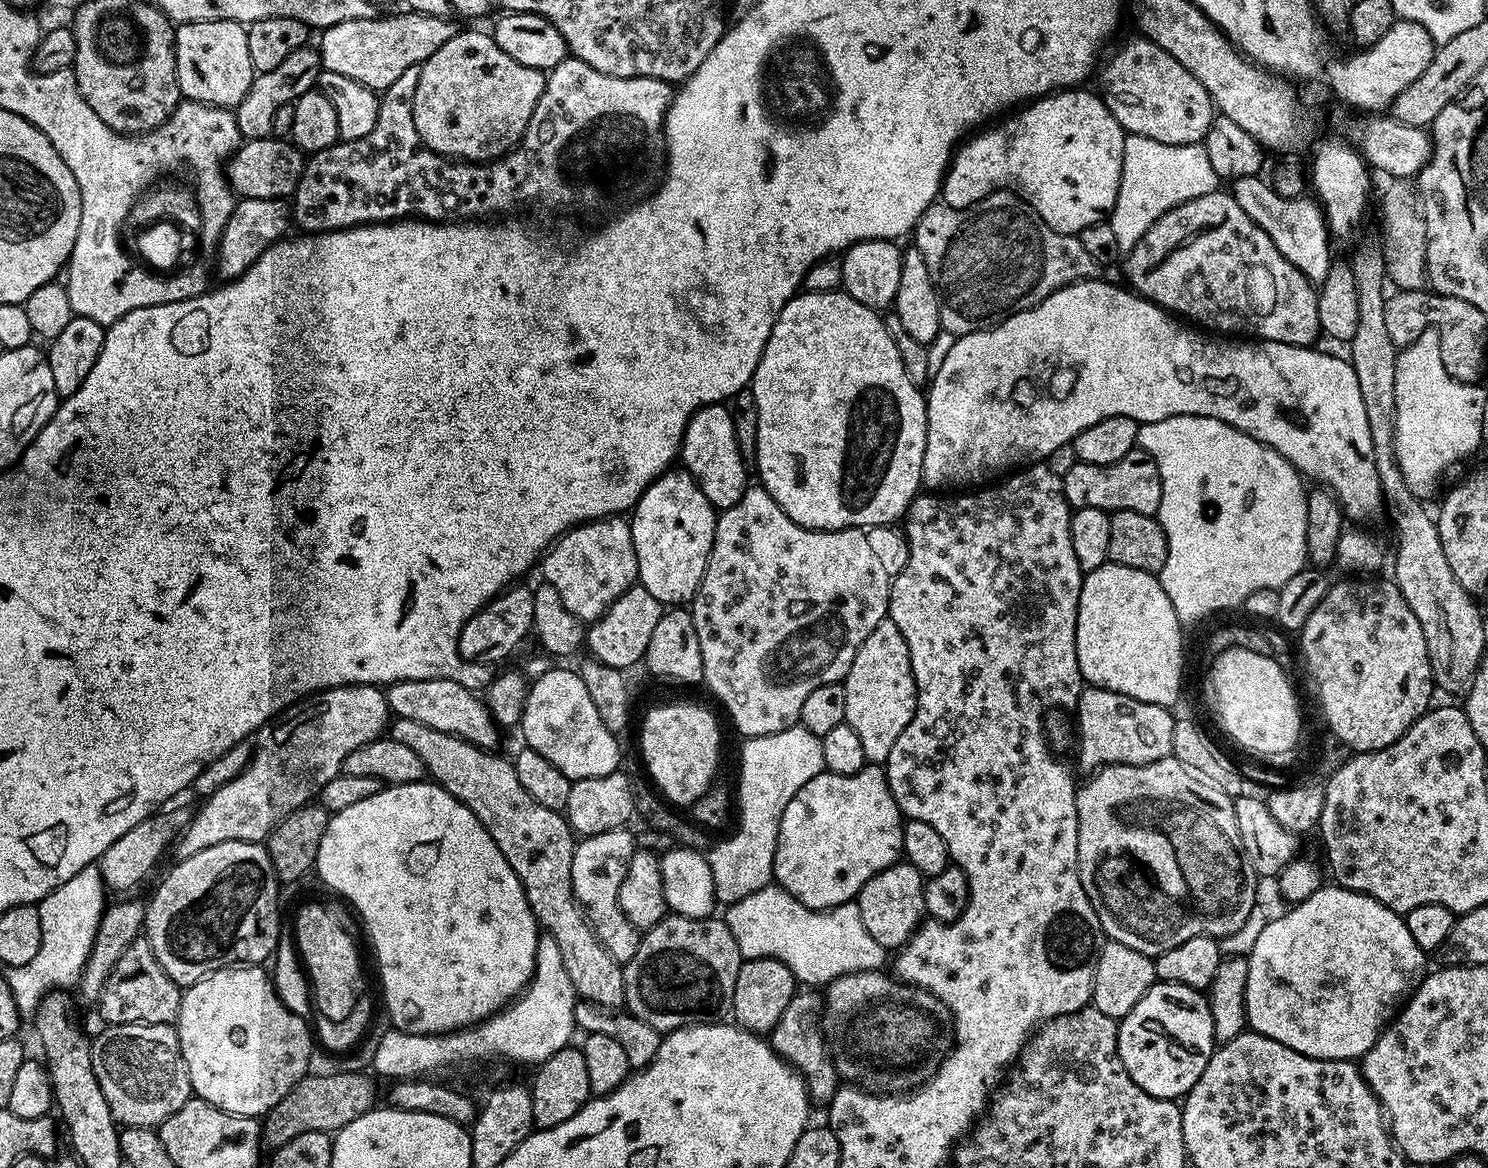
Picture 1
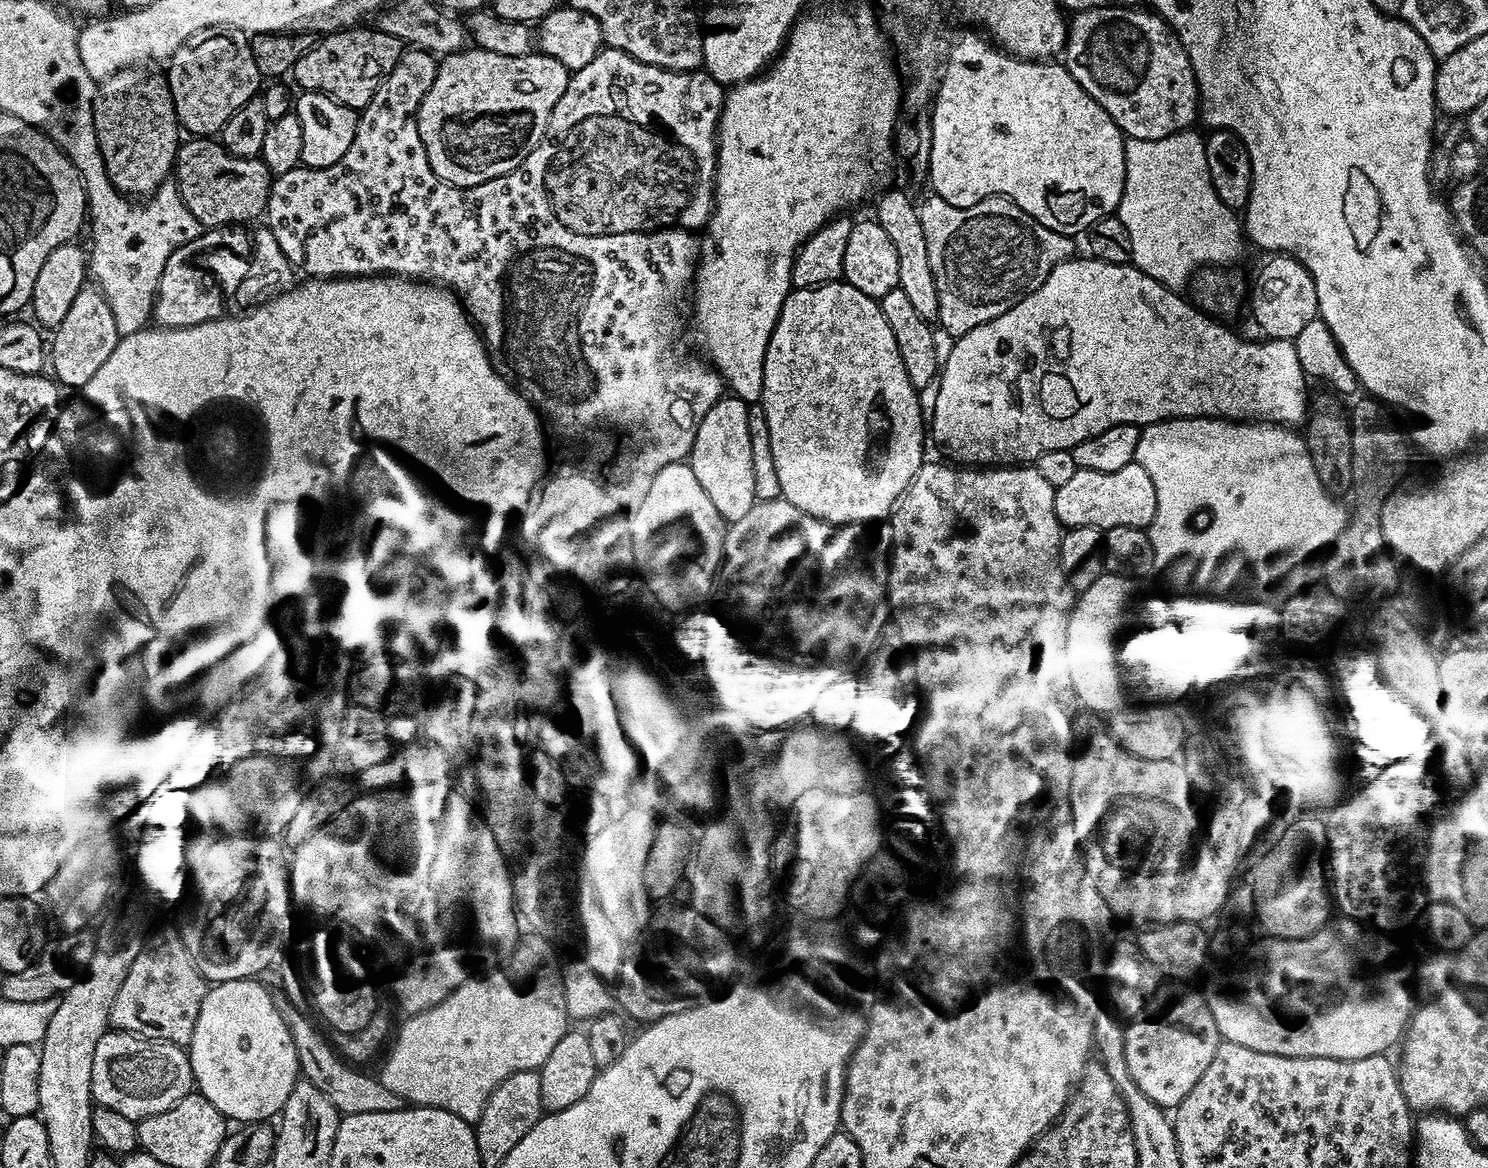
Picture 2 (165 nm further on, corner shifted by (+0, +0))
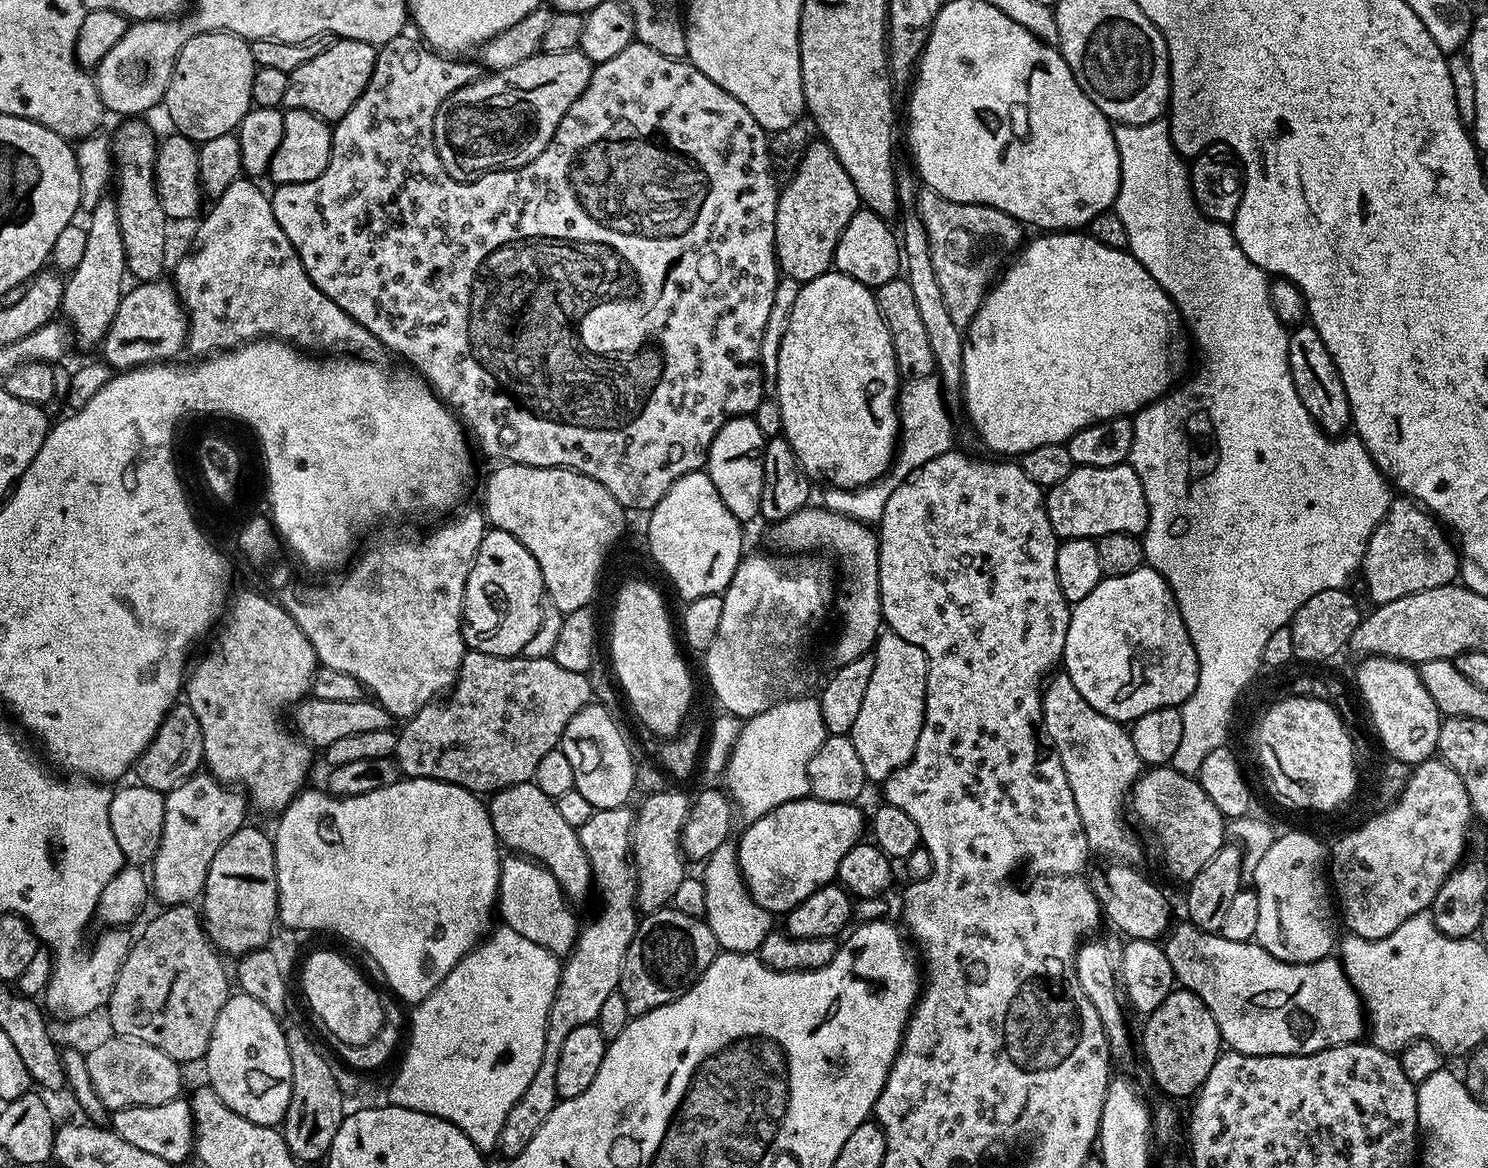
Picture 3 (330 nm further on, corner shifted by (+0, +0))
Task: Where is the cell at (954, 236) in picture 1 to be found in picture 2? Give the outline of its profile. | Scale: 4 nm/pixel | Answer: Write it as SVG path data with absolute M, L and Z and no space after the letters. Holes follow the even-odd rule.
M928 194L924 201L919 201L918 207L922 230L926 234L926 255L930 258L930 270L938 290L938 324L955 337L965 336L974 330L974 326L982 326L1006 314L1006 310L1022 302L1022 298L1034 294L1034 290L1050 278L1054 266L1077 255L1073 237L1050 230L1050 226L1042 226L1042 222L1030 218L1026 210L1004 196L991 196L982 202L974 202L974 206L959 208L950 206L950 202L938 195Z

